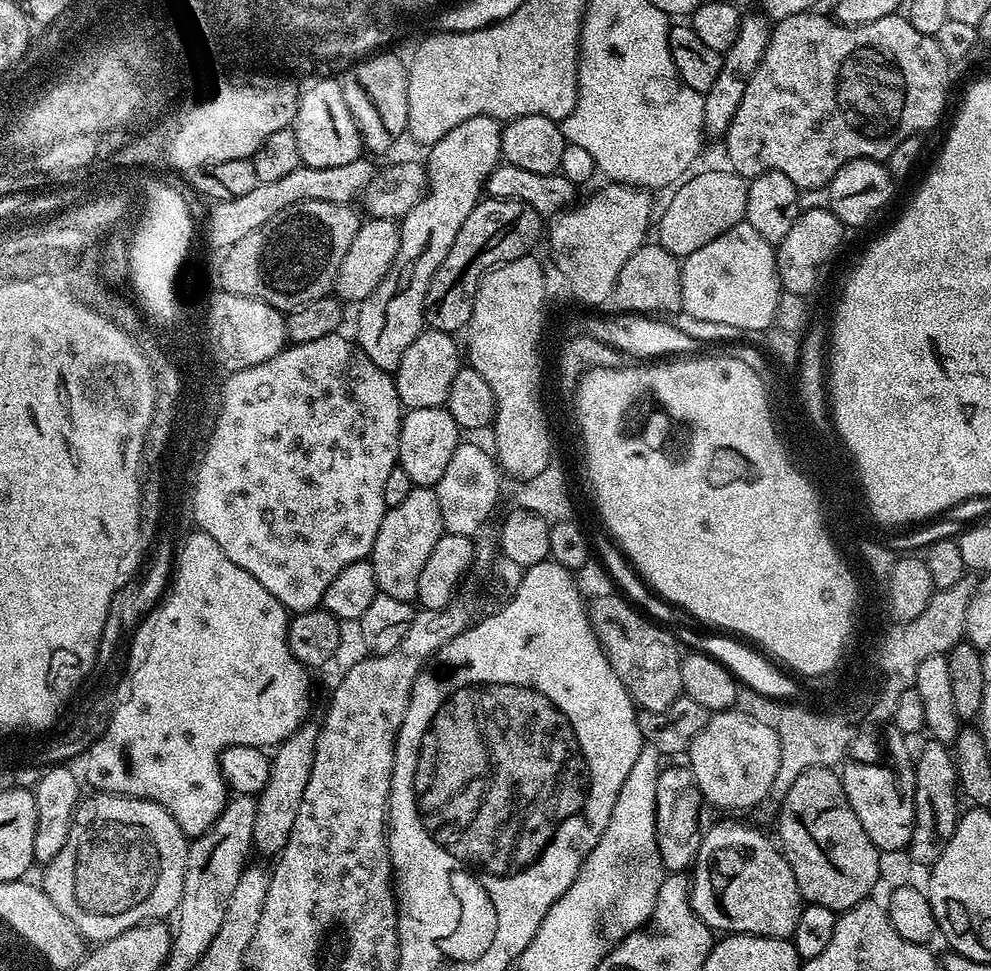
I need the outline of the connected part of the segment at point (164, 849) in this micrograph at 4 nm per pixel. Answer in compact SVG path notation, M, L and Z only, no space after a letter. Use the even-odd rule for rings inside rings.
M112 792L88 795L85 795L76 805L76 815L72 817L72 829L66 838L66 846L62 846L62 850L58 850L58 854L53 860L47 861L45 868L48 869L44 872L42 887L44 893L50 898L50 902L54 902L54 906L58 906L58 910L62 910L62 914L66 914L68 921L80 931L80 935L84 937L85 941L103 942L113 940L118 934L122 934L139 924L163 921L168 918L164 916L170 915L171 912L173 915L179 909L190 840L189 837L184 835L184 832L178 826L178 822L174 822L174 818L169 812L154 802L139 800L133 796L115 796Z

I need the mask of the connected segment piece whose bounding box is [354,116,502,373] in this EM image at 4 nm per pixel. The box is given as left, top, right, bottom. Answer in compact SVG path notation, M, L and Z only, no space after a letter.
M475 116L466 118L466 122L458 122L450 134L446 134L437 144L427 149L428 160L426 159L426 171L428 173L428 187L424 196L416 203L411 210L399 221L400 245L398 254L382 282L365 299L359 301L360 313L356 316L355 343L359 344L361 350L378 366L383 372L395 373L402 354L406 354L406 346L414 342L419 332L425 331L424 323L424 299L426 290L430 290L430 282L442 266L442 258L450 254L450 246L454 246L454 238L458 238L458 230L462 230L462 222L470 218L470 210L479 204L482 193L485 191L490 174L501 163L502 157L500 147L501 121L493 116Z

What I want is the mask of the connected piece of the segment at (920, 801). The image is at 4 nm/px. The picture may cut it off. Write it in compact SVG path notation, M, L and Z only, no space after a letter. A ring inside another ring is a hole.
M929 739L927 743L928 745L914 756L916 769L914 822L912 823L912 837L906 849L908 855L920 866L922 864L931 866L940 857L944 843L954 834L958 819L956 760L951 754L949 745L934 739Z

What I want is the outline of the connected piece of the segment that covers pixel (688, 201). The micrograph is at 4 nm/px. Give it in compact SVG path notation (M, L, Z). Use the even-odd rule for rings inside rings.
M704 172L693 180L682 182L672 193L661 218L656 222L657 243L661 244L668 253L674 254L677 258L689 256L714 238L720 237L726 230L732 229L734 225L743 223L746 218L746 198L748 197L747 180L736 172Z

